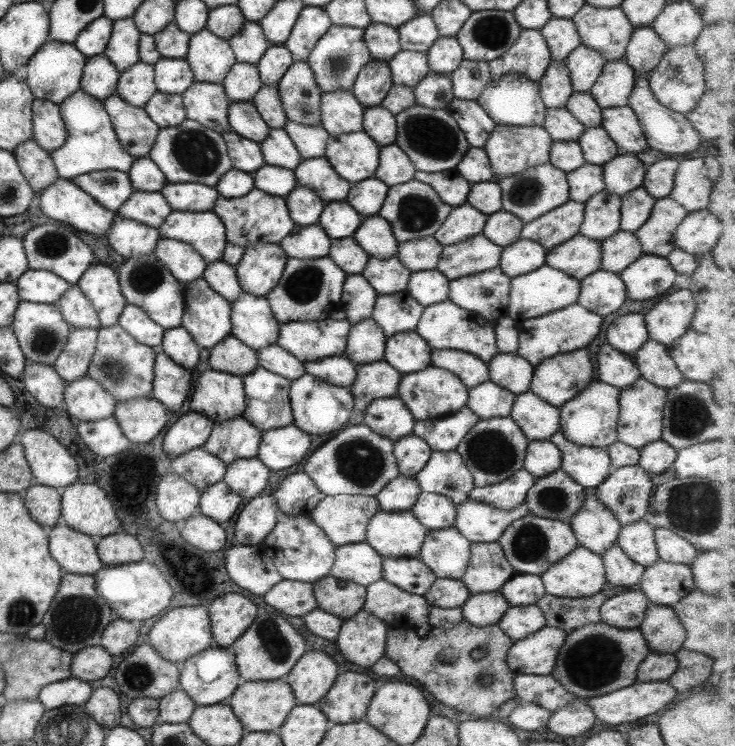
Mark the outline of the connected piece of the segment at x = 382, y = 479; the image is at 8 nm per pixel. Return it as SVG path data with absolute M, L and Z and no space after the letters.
M347 424L340 428L331 440L319 446L305 460L303 472L313 481L315 487L327 496L363 495L374 497L387 482L397 478L396 461L393 457L393 441L375 434L365 424Z

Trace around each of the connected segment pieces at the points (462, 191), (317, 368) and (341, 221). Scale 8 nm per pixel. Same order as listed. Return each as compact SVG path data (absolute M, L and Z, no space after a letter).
M455 168L432 173L416 171L413 179L429 185L437 193L441 202L450 207L459 206L466 202L471 185L457 174Z
M343 355L304 362L301 365L307 374L321 378L321 381L332 386L348 388L356 378L356 365Z
M345 200L329 201L325 203L317 224L330 239L340 239L351 237L362 219Z

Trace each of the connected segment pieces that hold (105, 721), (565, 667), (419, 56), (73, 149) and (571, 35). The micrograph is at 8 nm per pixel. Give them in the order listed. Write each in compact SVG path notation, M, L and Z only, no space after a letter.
M95 688L87 702L83 704L89 717L105 730L117 727L119 724L121 708L117 695L118 692L111 688Z
M599 621L577 627L566 635L550 674L573 696L593 698L635 683L637 668L649 652L638 628L618 629Z
M400 50L388 61L392 84L413 88L428 73L426 53Z
M79 89L58 105L66 128L66 139L61 147L49 152L57 176L67 179L98 170L118 170L122 173L129 171L135 158L119 144L102 101Z
M551 17L539 30L545 39L551 61L564 61L571 50L580 45L580 38L571 19Z

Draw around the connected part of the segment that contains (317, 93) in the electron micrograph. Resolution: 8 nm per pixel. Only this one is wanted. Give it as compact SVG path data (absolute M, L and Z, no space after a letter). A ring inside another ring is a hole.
M306 61L293 62L276 84L285 117L305 126L321 126L321 91Z

